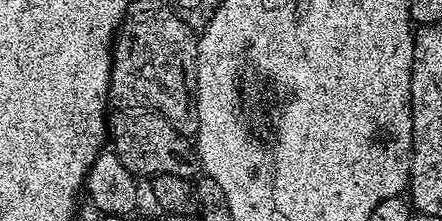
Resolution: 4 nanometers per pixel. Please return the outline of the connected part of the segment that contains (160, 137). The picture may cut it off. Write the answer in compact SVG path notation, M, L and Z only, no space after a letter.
M127 108L114 111L107 124L107 140L111 151L123 162L123 166L131 173L142 172L146 178L158 176L161 172L170 172L189 182L198 175L199 161L194 145L180 136L157 112L147 112L143 108Z

